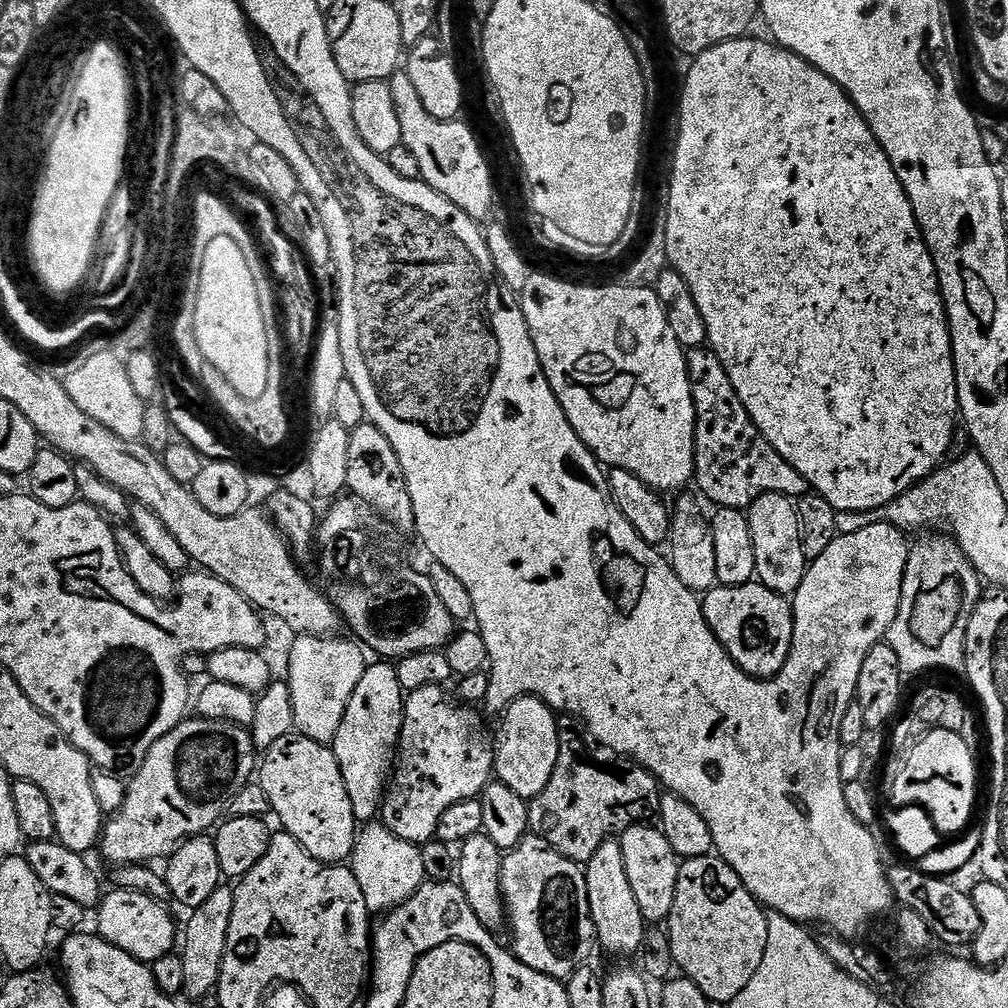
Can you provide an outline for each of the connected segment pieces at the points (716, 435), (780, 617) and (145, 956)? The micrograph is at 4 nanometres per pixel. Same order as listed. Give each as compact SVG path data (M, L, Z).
M705 346L702 348L689 348L686 355L688 357L688 377L692 383L692 397L694 398L694 410L696 411L696 471L694 473L694 484L699 495L715 502L721 508L748 509L762 492L777 492L783 496L799 498L809 495L810 485L808 479L801 474L799 468L790 466L768 437L763 436L760 428L750 418L746 406L738 398L734 386L730 382L730 374L718 362L718 358L712 349Z
M759 582L721 584L703 593L702 603L712 633L741 670L757 678L771 678L780 673L788 661L796 625L791 603L785 597Z
M116 888L105 895L95 913L99 935L114 946L131 952L133 956L145 962L151 962L169 955L173 951L172 943L178 940L178 924L172 921L165 905L147 892L132 892L128 888Z

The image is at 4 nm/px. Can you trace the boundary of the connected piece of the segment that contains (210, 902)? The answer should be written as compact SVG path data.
M221 886L202 902L202 906L191 909L188 925L182 928L182 966L186 970L184 979L185 997L200 1000L203 996L212 996L217 984L220 983L222 958L226 950L226 934L230 930L230 914L234 910L235 891L231 887Z

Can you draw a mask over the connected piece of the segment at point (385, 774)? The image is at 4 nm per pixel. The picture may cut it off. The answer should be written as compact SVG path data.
M388 660L369 663L351 695L332 749L339 760L357 821L368 822L380 812L387 783L395 765L401 726L404 723L404 689L398 682L396 664Z

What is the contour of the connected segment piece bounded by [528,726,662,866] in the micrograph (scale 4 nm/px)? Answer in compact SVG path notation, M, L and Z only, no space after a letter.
M561 727L558 766L554 766L554 774L550 774L546 788L528 805L531 831L581 866L594 858L594 850L598 850L602 842L613 839L632 824L655 817L662 795L660 781L643 766L615 772L612 768L591 764L588 761L589 741L585 740L574 729Z

